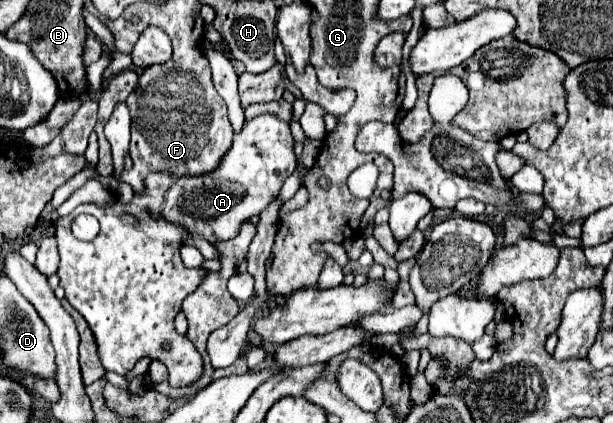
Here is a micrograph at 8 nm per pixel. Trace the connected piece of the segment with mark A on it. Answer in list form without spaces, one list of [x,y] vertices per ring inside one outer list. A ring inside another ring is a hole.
[[[262,114],[256,116],[254,120],[244,122],[242,132],[234,136],[228,156],[224,156],[224,164],[220,164],[216,172],[210,172],[210,176],[172,180],[172,176],[168,176],[166,172],[152,174],[146,180],[144,196],[134,194],[132,202],[128,204],[116,202],[114,206],[108,208],[84,204],[78,206],[72,214],[58,218],[54,238],[58,242],[60,268],[56,274],[60,276],[60,286],[66,290],[66,300],[86,318],[88,326],[92,328],[106,370],[126,376],[132,370],[132,366],[138,362],[138,358],[150,356],[154,360],[162,360],[168,366],[172,386],[186,386],[202,374],[200,354],[196,352],[190,340],[174,330],[174,316],[181,311],[184,296],[188,296],[188,292],[192,292],[192,288],[200,284],[200,276],[204,276],[206,272],[204,268],[198,270],[187,268],[180,260],[178,248],[182,244],[182,232],[192,230],[194,234],[210,240],[212,244],[216,240],[236,236],[236,228],[240,228],[244,220],[248,220],[254,214],[260,214],[276,198],[282,182],[294,172],[294,168],[296,168],[296,154],[294,154],[294,138],[290,134],[290,126],[280,122],[272,114]],[[82,212],[92,214],[100,222],[100,232],[90,242],[82,242],[74,238],[70,230],[72,220]],[[120,212],[134,214],[142,226],[136,230],[120,224],[118,220]],[[164,344],[168,344],[170,348],[164,350]]]

